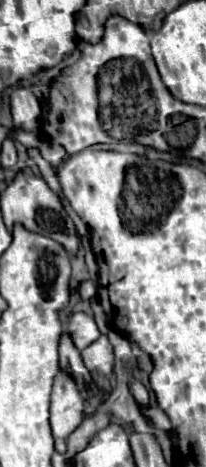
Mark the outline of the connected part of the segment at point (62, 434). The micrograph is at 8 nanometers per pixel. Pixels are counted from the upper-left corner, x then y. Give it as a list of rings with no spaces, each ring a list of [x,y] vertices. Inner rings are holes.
[[[60,372],[54,378],[52,402],[50,402],[50,428],[54,440],[68,438],[84,420],[84,400],[78,394],[76,382]]]

